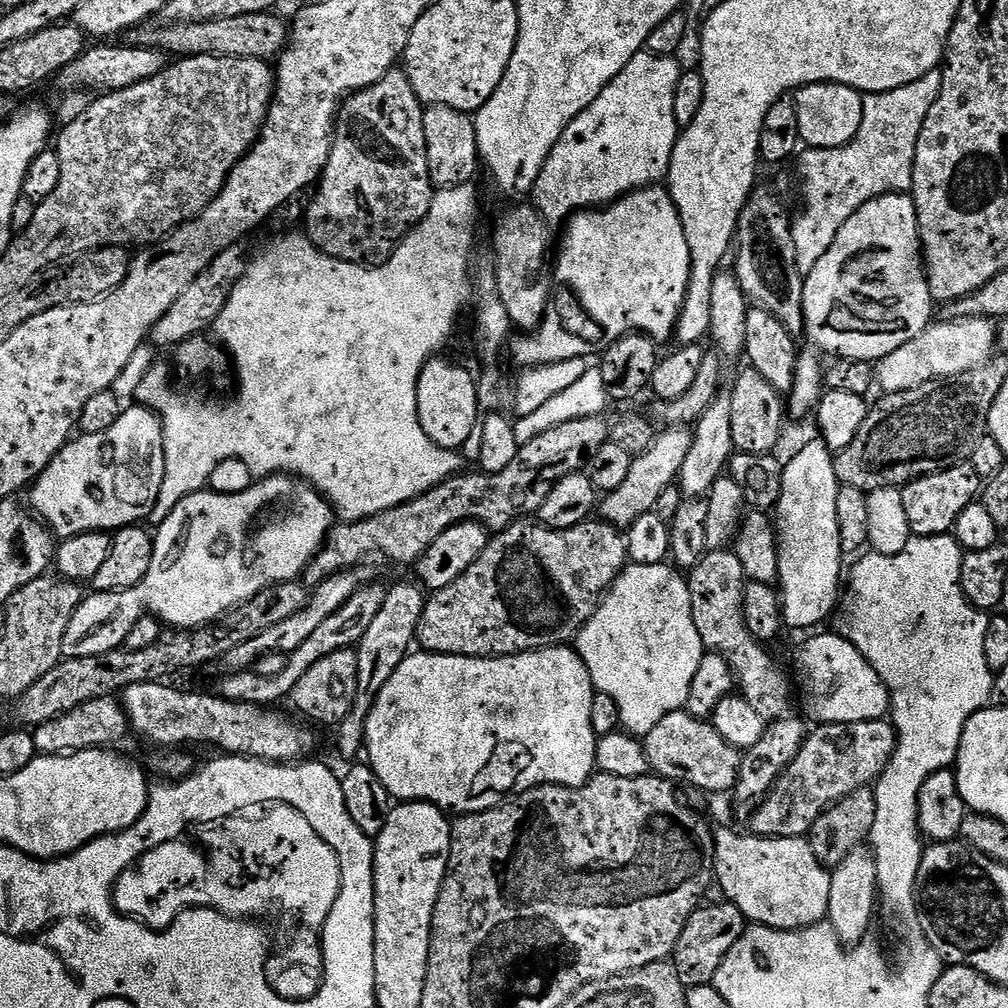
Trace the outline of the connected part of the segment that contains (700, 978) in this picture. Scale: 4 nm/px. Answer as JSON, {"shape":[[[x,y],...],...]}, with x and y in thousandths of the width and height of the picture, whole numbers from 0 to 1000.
{"shape":[[[723,895],[715,896],[699,896],[685,907],[673,931],[673,938],[665,949],[666,956],[673,962],[673,970],[682,981],[706,976],[712,966],[712,958],[716,958],[720,946],[728,942],[728,935],[732,935],[738,926],[740,912],[736,903]]]}

